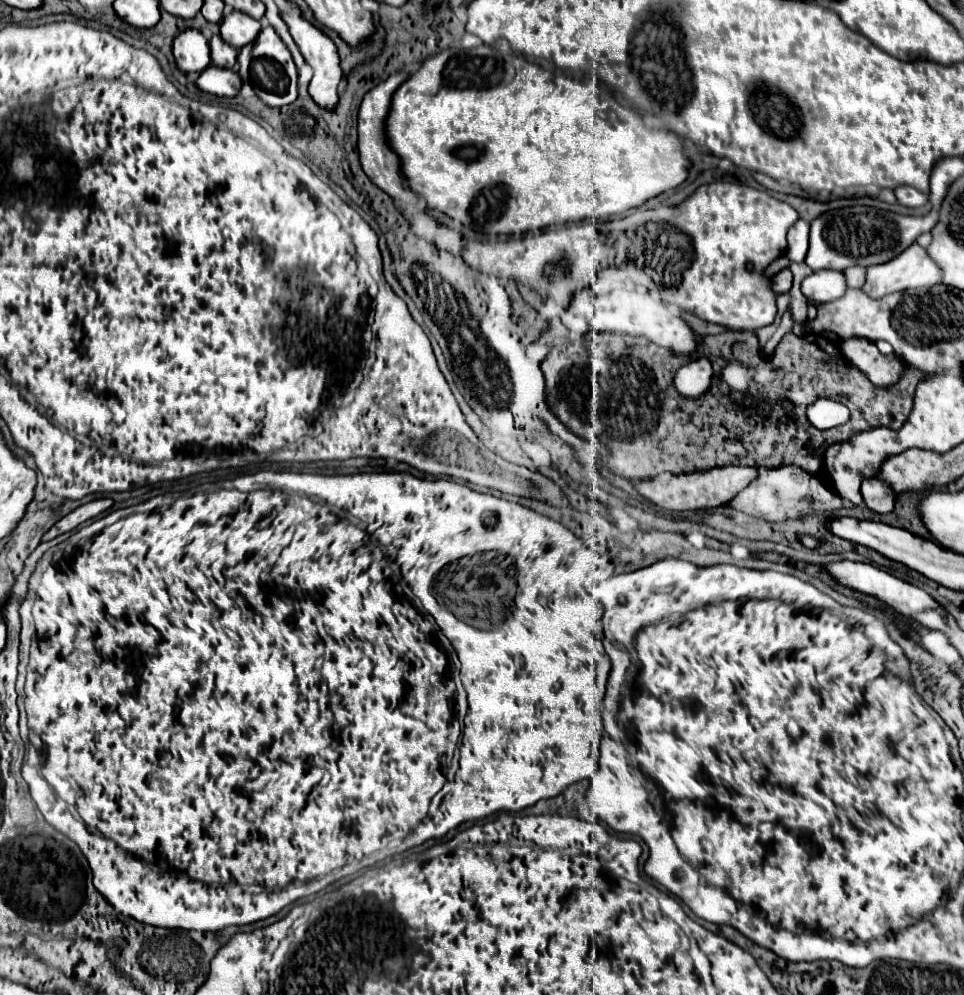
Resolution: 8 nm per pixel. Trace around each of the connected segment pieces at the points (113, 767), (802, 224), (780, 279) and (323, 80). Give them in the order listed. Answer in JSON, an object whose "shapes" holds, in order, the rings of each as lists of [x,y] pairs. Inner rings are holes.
{"shapes":[[[[267,470],[267,471],[258,471],[258,472],[256,472],[256,473],[253,473],[253,474],[246,474],[246,475],[242,475],[242,476],[237,476],[237,477],[235,477],[235,478],[231,478],[231,479],[225,479],[225,480],[222,480],[222,481],[218,481],[218,482],[214,482],[214,483],[205,483],[205,484],[203,484],[203,485],[201,485],[201,486],[198,486],[198,487],[196,487],[196,488],[193,488],[193,489],[190,489],[190,490],[188,490],[188,491],[185,491],[185,492],[178,492],[178,493],[174,493],[174,492],[170,492],[170,493],[166,493],[166,495],[160,495],[160,497],[154,497],[154,499],[150,499],[150,501],[146,501],[146,503],[140,503],[140,505],[136,505],[136,507],[126,507],[126,509],[118,509],[118,511],[114,511],[114,513],[110,513],[110,515],[106,515],[106,517],[104,517],[104,519],[102,519],[102,521],[98,521],[98,523],[92,523],[92,525],[90,525],[90,527],[82,527],[82,529],[80,529],[80,531],[76,531],[76,533],[72,533],[72,535],[70,535],[70,537],[68,537],[68,539],[66,539],[66,541],[62,541],[62,543],[60,543],[60,545],[58,545],[58,547],[56,547],[56,551],[54,551],[54,557],[52,557],[52,563],[50,563],[50,567],[48,567],[48,569],[46,569],[46,571],[44,571],[44,575],[42,575],[42,581],[40,581],[40,585],[38,585],[38,599],[36,599],[36,603],[34,603],[34,609],[32,609],[32,613],[34,613],[34,621],[36,621],[36,637],[34,637],[34,639],[32,639],[32,647],[30,647],[30,637],[26,637],[26,635],[20,635],[20,665],[18,665],[18,679],[16,679],[16,691],[18,691],[18,695],[20,695],[20,697],[18,697],[18,707],[20,707],[20,735],[22,735],[22,739],[24,739],[24,741],[26,741],[26,759],[24,759],[24,765],[22,765],[22,777],[24,777],[24,781],[26,781],[26,783],[28,783],[28,787],[30,787],[30,795],[32,795],[32,799],[34,799],[34,803],[36,803],[36,805],[38,805],[38,809],[40,809],[40,813],[42,813],[42,815],[44,815],[44,819],[46,819],[46,821],[48,821],[48,823],[50,823],[50,825],[52,825],[52,827],[56,827],[56,829],[58,829],[58,831],[60,831],[60,833],[64,833],[64,835],[66,835],[66,837],[70,837],[70,839],[72,839],[72,841],[76,841],[76,845],[78,845],[78,847],[80,847],[80,849],[82,849],[82,853],[84,853],[84,857],[86,857],[86,859],[88,859],[88,863],[90,863],[90,869],[92,869],[92,875],[94,875],[94,887],[96,887],[96,889],[98,889],[98,891],[100,891],[100,893],[102,893],[102,897],[104,897],[104,899],[106,899],[106,901],[108,901],[108,903],[110,903],[110,905],[112,905],[112,907],[114,907],[114,909],[116,909],[116,911],[118,911],[118,913],[122,913],[122,915],[128,915],[128,917],[132,917],[132,919],[136,919],[136,921],[140,921],[140,923],[144,923],[144,925],[152,925],[152,927],[166,927],[166,929],[186,929],[186,931],[212,931],[212,933],[214,933],[214,931],[220,931],[220,929],[224,929],[224,927],[228,927],[228,925],[250,925],[250,923],[256,923],[256,921],[260,921],[260,919],[268,919],[268,917],[270,917],[270,915],[276,915],[276,913],[278,913],[278,911],[280,911],[280,909],[284,909],[284,907],[286,907],[286,905],[290,905],[290,903],[294,903],[294,901],[298,901],[298,899],[302,899],[302,897],[308,897],[308,895],[314,895],[314,893],[318,893],[318,891],[320,891],[320,889],[324,889],[324,887],[328,887],[328,885],[330,885],[330,883],[334,883],[334,881],[338,881],[338,879],[342,879],[342,877],[346,877],[346,875],[350,875],[350,873],[354,873],[354,871],[358,871],[358,869],[362,869],[362,867],[368,867],[368,865],[374,865],[374,863],[376,863],[376,861],[380,861],[380,859],[385,859],[385,858],[388,858],[388,857],[390,857],[390,856],[392,856],[392,855],[395,855],[395,854],[398,854],[398,853],[402,853],[402,852],[404,852],[404,851],[406,851],[406,850],[408,850],[408,849],[411,849],[411,848],[413,848],[413,847],[415,847],[415,846],[416,846],[416,845],[420,845],[420,843],[424,843],[424,841],[428,841],[428,839],[430,839],[430,837],[442,837],[442,835],[446,835],[446,833],[448,833],[448,831],[450,831],[450,829],[454,829],[454,827],[458,827],[458,825],[460,825],[460,823],[464,823],[464,821],[468,821],[468,819],[470,819],[470,821],[476,821],[476,819],[484,819],[484,817],[490,817],[490,815],[494,815],[494,813],[498,813],[498,811],[506,811],[506,813],[518,813],[518,811],[522,811],[522,809],[526,809],[526,807],[530,807],[530,805],[534,805],[534,803],[536,803],[536,801],[540,801],[540,799],[550,799],[550,797],[556,797],[556,795],[560,795],[560,793],[562,793],[562,791],[564,791],[564,789],[566,789],[566,787],[568,787],[568,785],[572,785],[572,783],[578,783],[578,781],[582,781],[582,779],[590,779],[590,777],[592,777],[592,775],[594,775],[594,773],[596,773],[596,769],[598,769],[598,755],[600,755],[600,739],[602,739],[602,715],[600,715],[600,711],[602,711],[602,699],[604,699],[604,685],[606,685],[606,679],[608,679],[608,675],[609,675],[609,673],[610,673],[610,671],[611,671],[611,668],[612,668],[612,664],[611,664],[611,661],[610,661],[610,659],[609,659],[609,657],[608,657],[608,655],[607,655],[607,654],[606,654],[606,652],[605,652],[605,649],[604,649],[604,647],[602,647],[602,637],[604,637],[604,635],[602,635],[602,603],[600,603],[600,601],[598,601],[598,599],[594,599],[594,595],[592,595],[592,593],[590,593],[590,591],[592,591],[592,581],[586,581],[586,585],[580,585],[580,557],[596,557],[596,573],[594,573],[594,579],[596,579],[596,585],[598,585],[598,583],[600,583],[600,581],[604,581],[604,579],[608,579],[608,575],[606,575],[606,557],[602,557],[602,555],[596,555],[596,553],[592,553],[592,551],[590,551],[590,549],[588,549],[588,547],[586,547],[586,545],[584,545],[584,541],[582,541],[582,539],[580,539],[580,537],[576,537],[576,535],[574,535],[574,533],[572,533],[572,531],[570,531],[570,529],[566,529],[566,527],[564,527],[564,525],[562,525],[562,523],[558,523],[558,521],[552,521],[552,519],[548,519],[548,517],[544,517],[544,515],[540,515],[540,513],[536,513],[536,511],[532,511],[532,509],[528,509],[528,507],[522,507],[522,505],[518,505],[518,503],[510,503],[510,501],[506,501],[506,499],[498,499],[498,497],[494,497],[494,495],[486,495],[486,493],[478,493],[478,491],[472,491],[472,489],[468,489],[468,487],[466,487],[466,485],[462,485],[462,483],[454,483],[454,481],[448,481],[448,485],[440,485],[440,483],[444,483],[444,481],[426,481],[426,479],[418,479],[418,477],[412,477],[412,475],[410,475],[410,473],[356,473],[356,474],[353,474],[353,475],[322,475],[322,474],[313,474],[313,473],[298,473],[298,472],[294,472],[294,471],[272,471],[272,470]],[[347,513],[350,513],[350,516],[351,516],[351,517],[352,517],[352,518],[358,518],[358,519],[362,519],[362,522],[363,522],[363,523],[364,523],[364,524],[366,524],[366,529],[360,529],[360,527],[356,527],[356,525],[354,525],[354,519],[350,519],[350,517],[348,517],[348,515],[347,515]],[[367,532],[368,532],[368,533],[374,533],[374,535],[376,535],[376,537],[378,537],[378,539],[380,539],[380,543],[382,543],[382,547],[386,547],[386,551],[388,551],[388,557],[390,557],[390,559],[392,559],[392,561],[396,561],[396,557],[398,557],[398,567],[400,567],[400,573],[402,573],[402,577],[404,577],[404,579],[406,579],[406,583],[408,583],[408,585],[410,585],[410,587],[412,587],[412,591],[414,591],[414,593],[416,593],[416,595],[418,595],[418,597],[420,597],[420,601],[422,601],[422,605],[424,605],[424,609],[426,609],[426,611],[428,611],[428,613],[430,613],[430,615],[432,615],[432,617],[434,617],[434,619],[436,619],[436,623],[438,623],[438,625],[440,625],[440,629],[442,629],[442,633],[444,633],[444,635],[446,635],[446,637],[448,637],[448,639],[450,639],[450,643],[452,643],[452,647],[454,647],[454,649],[456,649],[456,652],[455,652],[455,651],[454,651],[454,650],[453,650],[453,649],[450,649],[450,650],[449,650],[449,652],[448,652],[448,651],[444,651],[444,649],[442,649],[442,647],[440,647],[440,645],[438,645],[438,641],[436,641],[436,637],[434,637],[434,633],[432,633],[432,623],[430,623],[430,621],[428,621],[428,619],[426,619],[426,615],[422,615],[422,613],[420,613],[420,611],[418,611],[418,609],[414,609],[414,607],[412,607],[412,603],[410,603],[410,601],[408,601],[408,599],[406,599],[406,595],[404,595],[404,591],[402,591],[402,587],[400,587],[400,585],[398,585],[398,579],[396,579],[396,575],[394,575],[394,571],[392,571],[392,569],[390,569],[390,565],[388,565],[388,559],[386,559],[386,555],[382,555],[382,553],[380,553],[380,545],[374,545],[374,539],[370,539],[370,537],[368,537],[368,535],[366,535],[366,533],[367,533]],[[484,551],[504,551],[504,553],[506,553],[506,555],[510,555],[510,557],[512,557],[512,559],[514,559],[514,563],[516,563],[516,567],[518,567],[518,569],[516,569],[516,567],[514,567],[514,565],[512,565],[512,563],[510,563],[510,561],[508,561],[508,559],[506,559],[506,557],[496,557],[496,553],[484,553]],[[340,619],[344,619],[344,621],[348,621],[348,625],[340,625]],[[458,683],[460,683],[460,685],[462,685],[462,689],[464,689],[464,693],[468,693],[468,703],[467,703],[467,694],[466,694],[466,713],[464,713],[464,717],[465,717],[465,715],[466,715],[466,719],[464,719],[464,717],[462,717],[462,719],[460,719],[460,707],[458,707]],[[463,719],[464,719],[464,731],[462,731],[462,745],[460,745],[460,750],[459,750],[459,749],[456,749],[456,745],[450,745],[450,741],[448,741],[448,745],[446,745],[446,741],[444,741],[444,737],[460,737],[460,724],[463,724]],[[443,773],[456,773],[456,779],[454,779],[454,781],[452,781],[452,789],[450,789],[450,793],[448,793],[448,795],[446,795],[446,797],[444,797],[444,799],[442,799],[442,803],[440,803],[440,805],[436,805],[436,807],[434,807],[434,805],[432,805],[432,813],[428,813],[428,811],[430,811],[430,799],[432,799],[432,797],[434,797],[434,795],[436,795],[436,793],[438,793],[438,792],[439,792],[439,791],[440,791],[440,790],[441,790],[441,789],[442,789],[442,787],[443,787],[443,786],[444,786],[444,784],[445,784],[445,782],[446,782],[446,777],[445,777],[445,775],[444,775],[444,774],[443,774]],[[68,805],[74,805],[74,807],[76,807],[76,811],[78,811],[78,817],[74,817],[74,815],[72,815],[72,813],[70,813],[70,809],[68,809]],[[410,825],[412,825],[412,827],[414,827],[414,829],[412,829],[412,831],[410,831],[410,832],[409,832],[409,833],[408,833],[408,827],[410,827]]],[[[802,219],[796,221],[796,225],[792,225],[792,229],[788,231],[788,251],[786,255],[790,257],[790,261],[804,261],[806,251],[808,251],[808,231],[810,225]]],[[[782,269],[780,273],[774,275],[772,289],[776,289],[776,295],[790,291],[790,287],[792,287],[792,273],[790,273],[790,269]]],[[[288,3],[288,7],[290,7],[292,13],[290,13],[290,15],[284,15],[284,21],[286,21],[286,25],[288,25],[288,29],[290,29],[290,35],[294,37],[294,41],[296,41],[296,45],[298,45],[302,57],[306,59],[306,63],[308,63],[308,65],[312,67],[312,71],[314,71],[314,75],[312,75],[312,79],[310,79],[310,83],[308,83],[308,93],[310,93],[312,101],[314,101],[318,107],[332,111],[332,109],[338,105],[338,91],[336,91],[336,87],[338,87],[338,83],[340,83],[340,79],[342,79],[342,69],[340,69],[340,63],[338,63],[336,45],[332,43],[332,39],[330,39],[324,31],[316,29],[314,25],[310,25],[310,23],[300,15],[300,9],[298,9],[294,3]]]]}

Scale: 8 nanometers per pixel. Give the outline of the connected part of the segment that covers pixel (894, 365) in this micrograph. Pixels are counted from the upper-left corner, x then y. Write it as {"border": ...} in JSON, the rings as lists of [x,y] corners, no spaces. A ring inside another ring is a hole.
{"border":[[[846,339],[842,343],[842,353],[846,351],[846,359],[862,369],[868,379],[878,387],[890,387],[902,377],[904,363],[896,355],[882,355],[878,347],[864,339]]]}

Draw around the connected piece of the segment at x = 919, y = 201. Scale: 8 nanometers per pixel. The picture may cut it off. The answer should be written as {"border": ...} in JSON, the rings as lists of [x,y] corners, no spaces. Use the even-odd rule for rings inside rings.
{"border":[[[898,187],[894,193],[898,197],[898,203],[904,207],[922,207],[928,203],[928,193],[922,193],[912,187]]]}

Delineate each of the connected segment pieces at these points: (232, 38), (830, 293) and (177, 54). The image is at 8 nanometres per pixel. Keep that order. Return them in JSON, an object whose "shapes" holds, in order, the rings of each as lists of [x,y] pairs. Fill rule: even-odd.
{"shapes":[[[[236,11],[226,15],[224,21],[220,23],[220,37],[236,49],[242,49],[244,45],[252,43],[258,33],[260,33],[260,23]]],[[[816,271],[802,279],[800,291],[804,297],[818,303],[828,303],[844,295],[846,281],[842,271]]],[[[186,29],[174,39],[174,59],[182,73],[200,73],[204,71],[210,61],[210,47],[208,39],[198,29]]]]}

